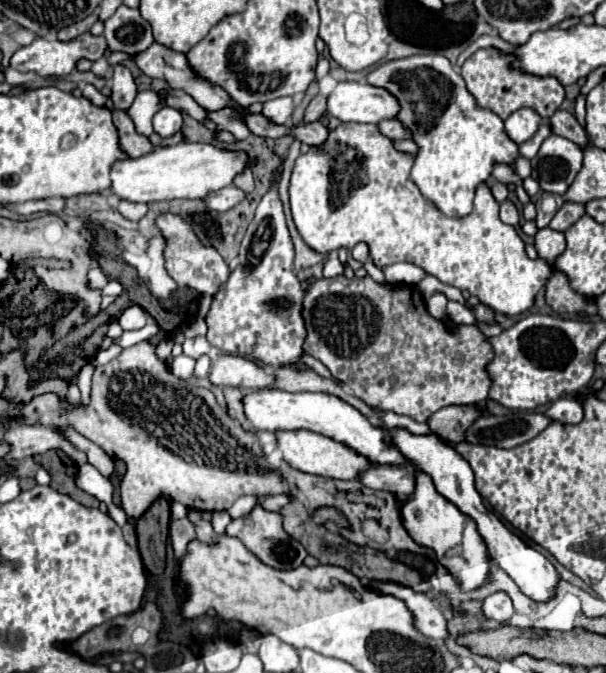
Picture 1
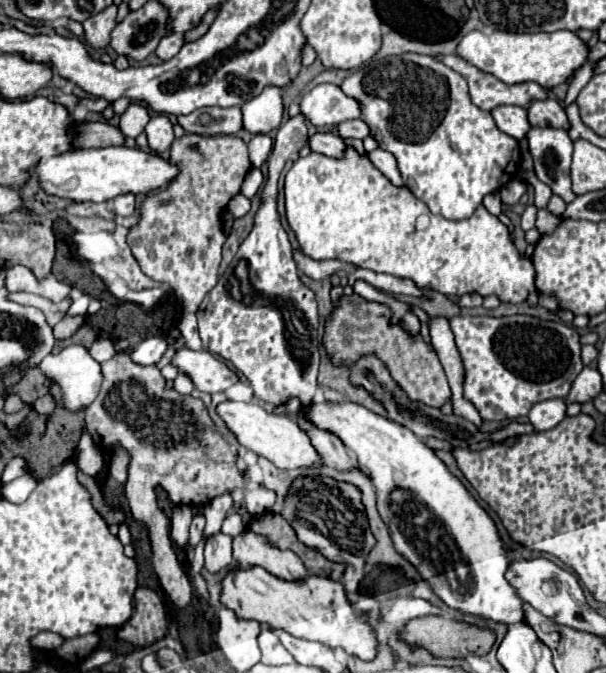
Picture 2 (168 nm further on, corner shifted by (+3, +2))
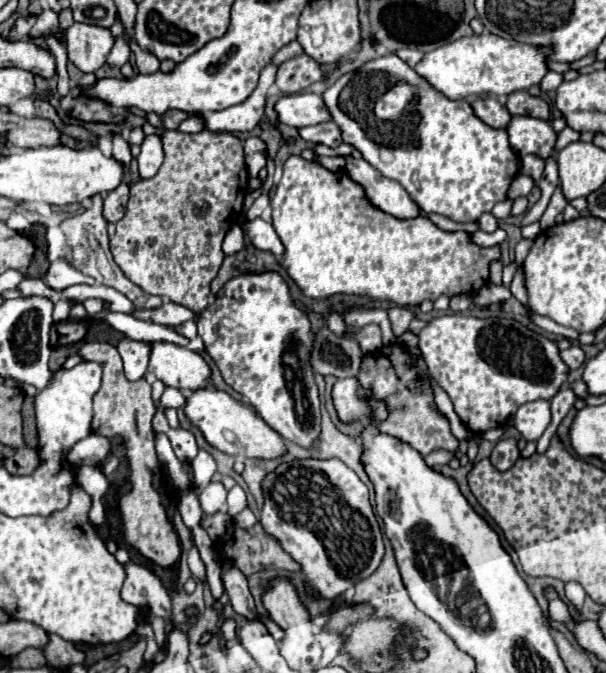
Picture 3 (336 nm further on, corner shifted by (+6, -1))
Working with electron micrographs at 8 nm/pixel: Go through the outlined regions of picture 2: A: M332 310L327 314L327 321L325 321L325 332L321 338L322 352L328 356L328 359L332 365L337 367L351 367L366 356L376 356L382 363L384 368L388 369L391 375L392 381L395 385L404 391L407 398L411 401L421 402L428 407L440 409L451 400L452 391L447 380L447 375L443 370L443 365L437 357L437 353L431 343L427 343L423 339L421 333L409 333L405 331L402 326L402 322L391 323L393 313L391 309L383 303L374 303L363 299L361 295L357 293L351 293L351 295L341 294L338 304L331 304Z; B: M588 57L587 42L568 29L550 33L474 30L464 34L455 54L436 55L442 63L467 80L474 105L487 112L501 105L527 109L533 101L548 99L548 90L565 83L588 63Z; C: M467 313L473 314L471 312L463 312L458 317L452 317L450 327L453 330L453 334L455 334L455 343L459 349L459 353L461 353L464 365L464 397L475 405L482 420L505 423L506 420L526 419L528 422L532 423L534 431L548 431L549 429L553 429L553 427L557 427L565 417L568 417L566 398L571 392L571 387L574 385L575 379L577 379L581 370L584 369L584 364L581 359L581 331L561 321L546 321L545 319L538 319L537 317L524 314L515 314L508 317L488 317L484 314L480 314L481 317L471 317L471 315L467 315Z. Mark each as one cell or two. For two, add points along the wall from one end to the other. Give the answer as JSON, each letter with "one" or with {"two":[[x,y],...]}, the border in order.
{"A":"one","B":{"two":[[455,54],[459,54],[483,71],[494,74],[504,83],[534,81],[547,90]]},"C":{"two":[[565,399],[555,397],[541,400],[528,411],[526,419]]}}

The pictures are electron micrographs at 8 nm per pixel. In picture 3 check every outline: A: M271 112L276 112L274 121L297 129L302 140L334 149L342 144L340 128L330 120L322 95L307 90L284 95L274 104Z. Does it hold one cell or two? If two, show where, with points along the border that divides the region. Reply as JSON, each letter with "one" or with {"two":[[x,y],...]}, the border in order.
{"A":{"two":[[330,120],[313,124],[296,128]]}}

